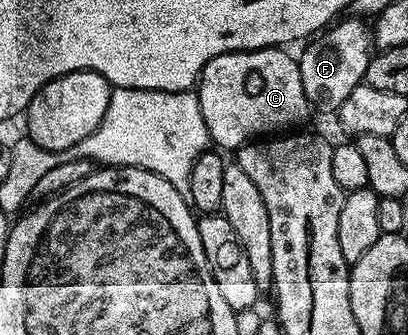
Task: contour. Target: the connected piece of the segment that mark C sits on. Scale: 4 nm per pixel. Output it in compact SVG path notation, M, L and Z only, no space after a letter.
M284 48L236 50L232 54L214 56L214 60L210 60L202 68L198 79L198 97L202 108L202 120L206 120L209 139L221 151L235 152L246 143L259 139L261 136L272 136L277 132L299 127L296 125L310 113L306 92L302 88L300 63L293 55L291 58L287 54L288 52Z

